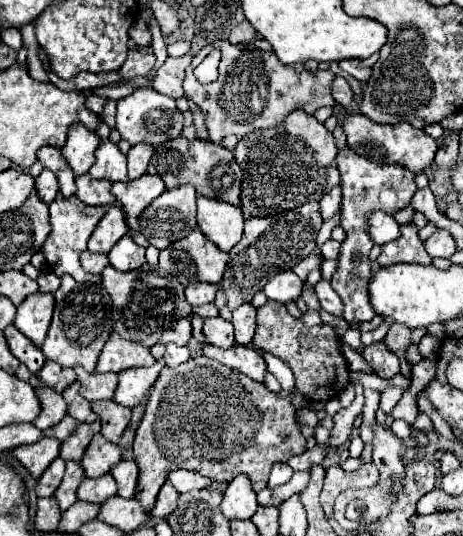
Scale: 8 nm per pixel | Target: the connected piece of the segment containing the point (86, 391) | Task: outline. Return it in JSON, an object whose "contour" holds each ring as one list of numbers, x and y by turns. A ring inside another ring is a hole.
{"contour":[[76,365,74,371,78,373,80,381,80,393,88,401,98,401,98,399,112,399,116,385,118,385,118,373,88,373,82,365]]}

